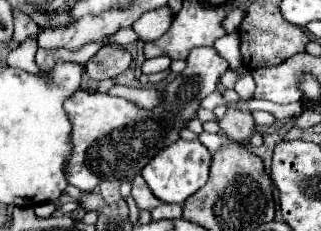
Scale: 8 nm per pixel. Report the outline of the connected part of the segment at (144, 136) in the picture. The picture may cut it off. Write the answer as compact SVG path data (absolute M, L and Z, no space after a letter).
M215 47L193 49L187 57L187 67L165 87L161 93L163 99L153 109L139 107L121 97L111 97L109 93L77 89L65 101L65 109L73 123L73 157L67 165L69 183L91 192L103 179L123 179L139 173L157 151L179 139L179 131L195 117L201 107L199 103L217 89L217 81L227 69L227 61Z

